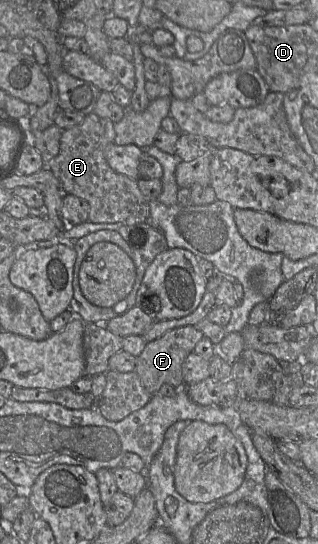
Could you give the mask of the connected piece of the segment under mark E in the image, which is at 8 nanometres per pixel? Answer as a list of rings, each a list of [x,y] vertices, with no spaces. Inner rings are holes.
[[[94,112],[85,115],[81,124],[62,131],[59,153],[45,165],[45,169],[50,169],[60,181],[64,193],[75,195],[89,204],[89,222],[96,224],[120,223],[123,225],[149,222],[149,201],[139,190],[137,180],[114,171],[105,159],[105,149],[110,144],[115,143],[114,124],[108,119],[99,117]]]

